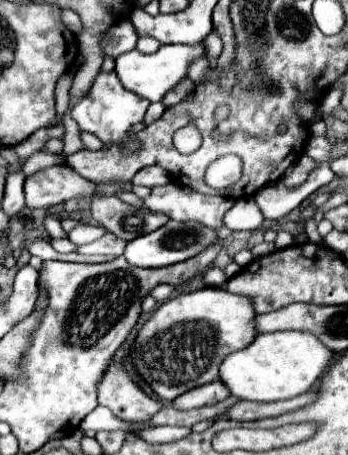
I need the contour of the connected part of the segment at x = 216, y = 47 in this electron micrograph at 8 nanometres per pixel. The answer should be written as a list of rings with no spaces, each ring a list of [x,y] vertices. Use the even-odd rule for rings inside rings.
[[[209,33],[207,37],[205,37],[205,49],[207,49],[207,59],[211,61],[211,63],[215,63],[215,59],[221,55],[221,51],[223,51],[223,43],[221,43],[221,39],[215,35],[215,33]]]

